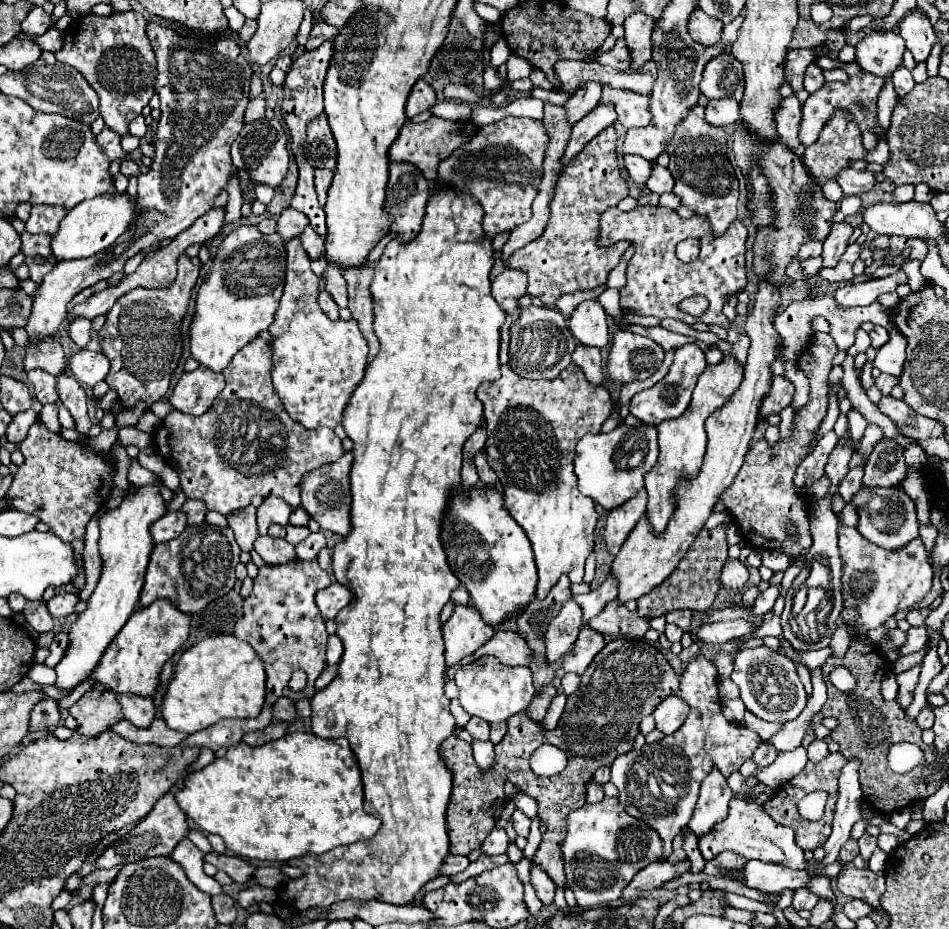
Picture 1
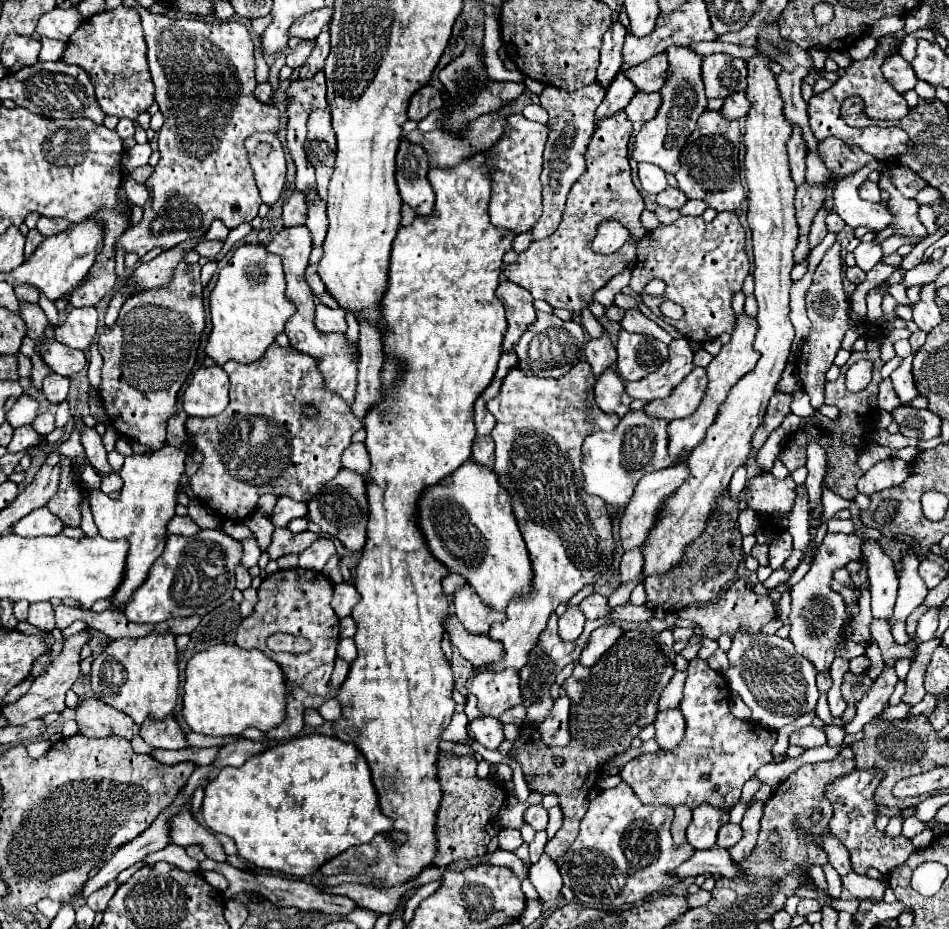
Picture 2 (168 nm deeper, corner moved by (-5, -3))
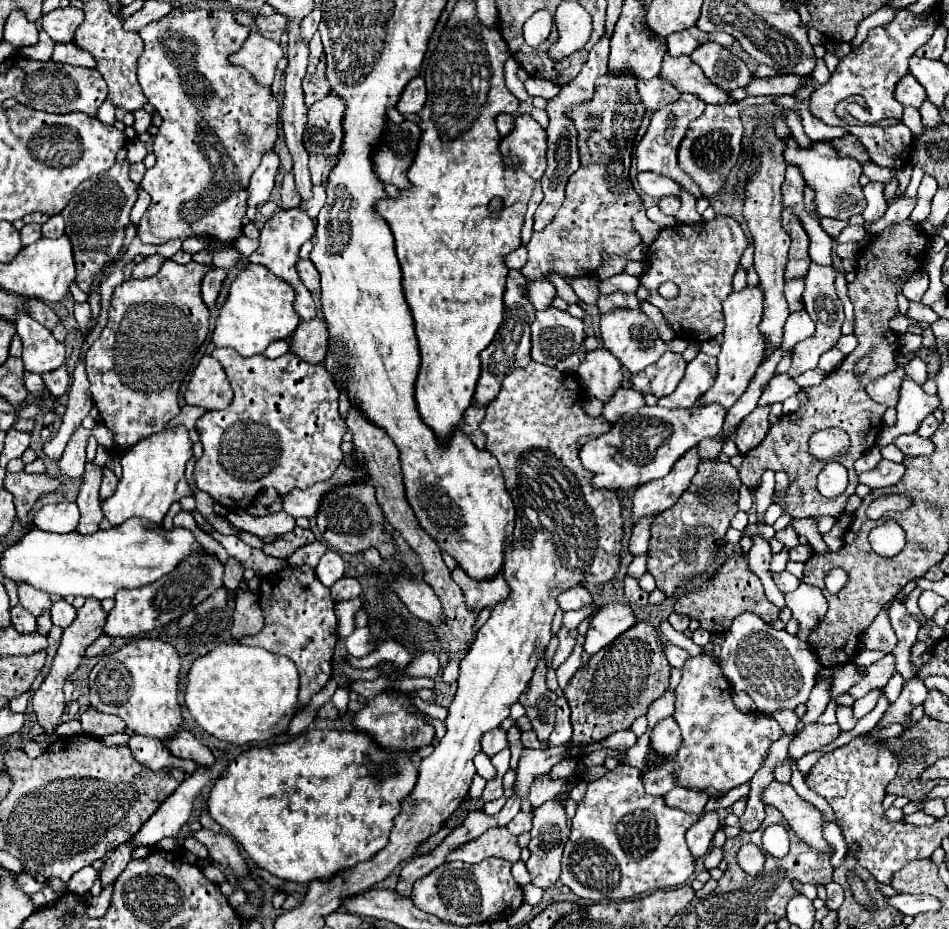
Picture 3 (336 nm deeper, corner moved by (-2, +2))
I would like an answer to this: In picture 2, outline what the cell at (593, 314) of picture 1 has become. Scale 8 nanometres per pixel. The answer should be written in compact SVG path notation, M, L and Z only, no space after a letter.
M602 329L602 337L586 341L584 355L586 355L586 361L592 365L594 375L600 375L616 361L616 349L614 349L612 339L606 333L606 329Z

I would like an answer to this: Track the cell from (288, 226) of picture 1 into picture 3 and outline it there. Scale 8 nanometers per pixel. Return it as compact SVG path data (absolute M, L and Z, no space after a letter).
M285 174L283 186L281 186L281 208L297 208L301 204L301 196L297 196L293 174Z

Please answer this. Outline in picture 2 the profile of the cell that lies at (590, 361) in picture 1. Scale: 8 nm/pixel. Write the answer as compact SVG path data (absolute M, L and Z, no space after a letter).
M606 369L604 373L600 373L600 377L596 377L594 393L596 393L596 403L602 411L616 413L618 417L624 417L630 411L632 399L624 391L624 383L616 371L612 373L610 369Z

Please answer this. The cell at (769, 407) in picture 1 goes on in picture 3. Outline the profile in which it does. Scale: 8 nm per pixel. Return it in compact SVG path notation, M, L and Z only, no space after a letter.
M763 406L763 408L755 408L747 418L741 420L733 440L737 444L737 450L745 456L749 450L753 450L755 446L759 446L763 442L763 438L767 436L769 432L769 406Z

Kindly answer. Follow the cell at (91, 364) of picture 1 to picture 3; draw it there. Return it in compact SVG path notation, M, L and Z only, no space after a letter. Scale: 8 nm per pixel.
M21 314L15 322L17 334L23 340L23 364L27 372L45 374L65 364L65 346L53 334L35 322L31 316Z

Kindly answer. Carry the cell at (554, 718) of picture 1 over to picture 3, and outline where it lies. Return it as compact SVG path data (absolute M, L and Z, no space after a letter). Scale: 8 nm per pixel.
M561 696L557 700L557 720L555 720L555 730L551 734L551 746L559 746L571 740L571 720L569 720L569 706L567 700Z

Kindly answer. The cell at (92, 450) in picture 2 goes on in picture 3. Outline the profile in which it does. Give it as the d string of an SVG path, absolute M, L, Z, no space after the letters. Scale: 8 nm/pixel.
M87 462L85 480L81 484L79 498L77 498L77 506L81 510L81 520L79 520L75 532L93 534L99 530L99 522L103 520L101 502L99 502L101 472L103 472L103 468L97 468L97 466L93 466L93 462Z

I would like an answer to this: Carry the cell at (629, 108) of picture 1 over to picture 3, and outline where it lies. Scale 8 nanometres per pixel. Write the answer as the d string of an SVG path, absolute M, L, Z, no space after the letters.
M655 76L653 80L641 80L637 88L639 88L641 102L649 110L659 110L665 104L671 104L673 100L681 98L681 92L661 76Z

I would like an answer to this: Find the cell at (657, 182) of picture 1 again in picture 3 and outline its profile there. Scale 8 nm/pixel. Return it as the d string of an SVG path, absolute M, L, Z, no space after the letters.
M665 196L659 200L659 210L667 216L675 216L677 210L681 208L681 200L679 198L673 198L673 196Z

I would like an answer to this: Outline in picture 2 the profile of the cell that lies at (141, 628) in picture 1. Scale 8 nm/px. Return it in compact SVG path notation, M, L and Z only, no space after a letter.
M148 633L146 637L122 637L108 643L108 647L92 663L92 691L98 699L110 707L128 713L138 725L146 717L162 719L172 713L178 701L178 653L176 653L176 635L166 633Z

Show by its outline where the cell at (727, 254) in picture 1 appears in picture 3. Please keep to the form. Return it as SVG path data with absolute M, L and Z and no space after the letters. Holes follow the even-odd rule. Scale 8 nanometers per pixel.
M717 216L713 222L665 228L649 246L647 262L651 264L651 270L641 276L641 282L651 290L649 302L663 312L665 320L677 332L677 338L683 338L689 344L703 344L723 332L721 302L733 292L733 274L747 244L747 236L733 218ZM667 280L675 282L679 288L679 294L673 300L667 300L657 292Z

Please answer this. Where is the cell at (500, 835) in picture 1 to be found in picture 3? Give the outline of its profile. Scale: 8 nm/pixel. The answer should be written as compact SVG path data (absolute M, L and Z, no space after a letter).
M519 812L519 814L507 824L507 828L509 828L515 836L519 836L519 834L531 830L531 822L533 822L533 812Z

